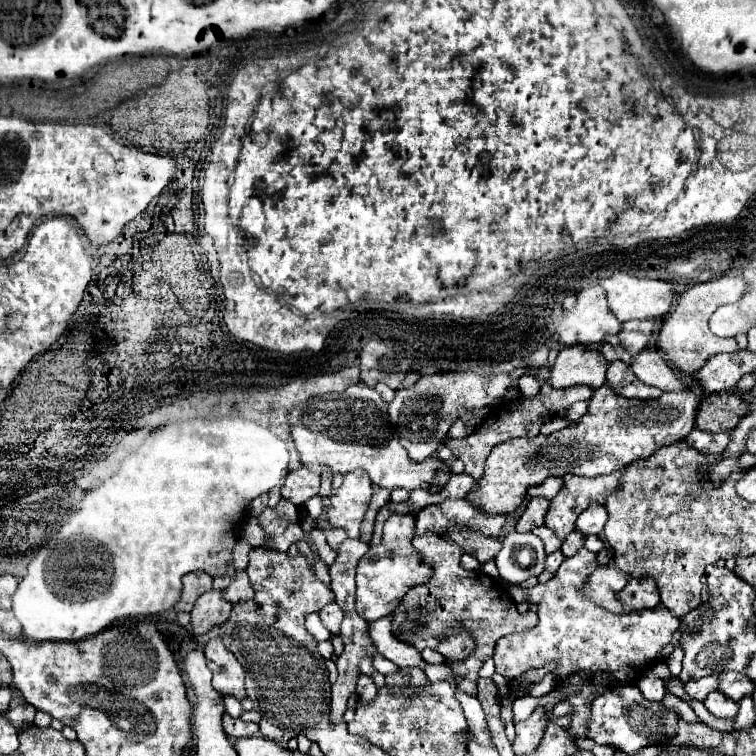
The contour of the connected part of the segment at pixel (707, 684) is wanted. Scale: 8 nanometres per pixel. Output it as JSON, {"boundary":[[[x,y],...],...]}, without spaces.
{"boundary":[[[713,674],[713,676],[705,676],[705,678],[701,678],[701,680],[689,682],[689,684],[685,686],[685,692],[687,692],[687,696],[689,696],[691,700],[703,702],[709,692],[717,690],[717,684],[719,684],[719,682],[717,682],[717,676]]]}

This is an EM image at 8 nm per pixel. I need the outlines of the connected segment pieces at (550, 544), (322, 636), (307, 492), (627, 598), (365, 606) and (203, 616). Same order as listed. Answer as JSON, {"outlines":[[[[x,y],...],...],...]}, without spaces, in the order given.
{"outlines":[[[[545,526],[533,528],[531,532],[533,532],[533,534],[537,534],[537,536],[543,540],[543,544],[545,544],[545,552],[547,552],[547,554],[551,554],[551,552],[555,552],[555,550],[559,550],[559,548],[561,548],[561,540],[559,540],[551,530],[547,530]]],[[[309,614],[307,620],[305,620],[305,628],[307,628],[317,640],[329,640],[329,638],[331,638],[331,634],[329,634],[329,630],[323,626],[319,614]]],[[[305,468],[291,470],[287,474],[285,486],[281,488],[281,496],[293,502],[295,506],[305,504],[315,494],[319,494],[319,476],[315,476],[313,472],[307,472]]],[[[629,580],[627,586],[619,592],[619,602],[627,610],[643,610],[643,608],[655,608],[659,604],[659,590],[655,588],[655,580]]],[[[391,516],[383,528],[383,540],[379,546],[373,546],[357,564],[357,612],[367,622],[375,622],[387,614],[391,614],[403,594],[417,584],[427,584],[433,576],[433,570],[421,560],[415,552],[411,540],[415,536],[415,518],[413,516]]],[[[211,590],[195,602],[191,610],[191,628],[197,636],[205,634],[211,628],[221,626],[229,618],[229,614],[231,614],[231,604],[223,600],[223,592]]]]}

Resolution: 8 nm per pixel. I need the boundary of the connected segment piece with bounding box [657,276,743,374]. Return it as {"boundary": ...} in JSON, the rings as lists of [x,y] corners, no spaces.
{"boundary":[[[723,276],[717,280],[709,280],[697,286],[691,286],[687,292],[681,294],[677,308],[665,318],[661,330],[659,330],[659,350],[665,352],[665,356],[673,362],[675,368],[679,368],[685,374],[693,374],[701,368],[701,364],[707,362],[707,358],[721,354],[721,352],[735,352],[739,346],[735,338],[717,338],[709,330],[709,318],[711,314],[729,302],[739,300],[743,296],[743,278],[741,276]]]}

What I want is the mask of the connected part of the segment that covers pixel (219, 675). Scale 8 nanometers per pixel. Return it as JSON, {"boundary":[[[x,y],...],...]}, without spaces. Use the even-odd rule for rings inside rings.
{"boundary":[[[219,638],[209,640],[203,652],[207,658],[209,670],[213,672],[213,688],[221,694],[231,694],[237,700],[243,700],[245,698],[245,686],[243,686],[245,670],[237,662],[233,652],[229,652],[223,646],[223,640]]]}

